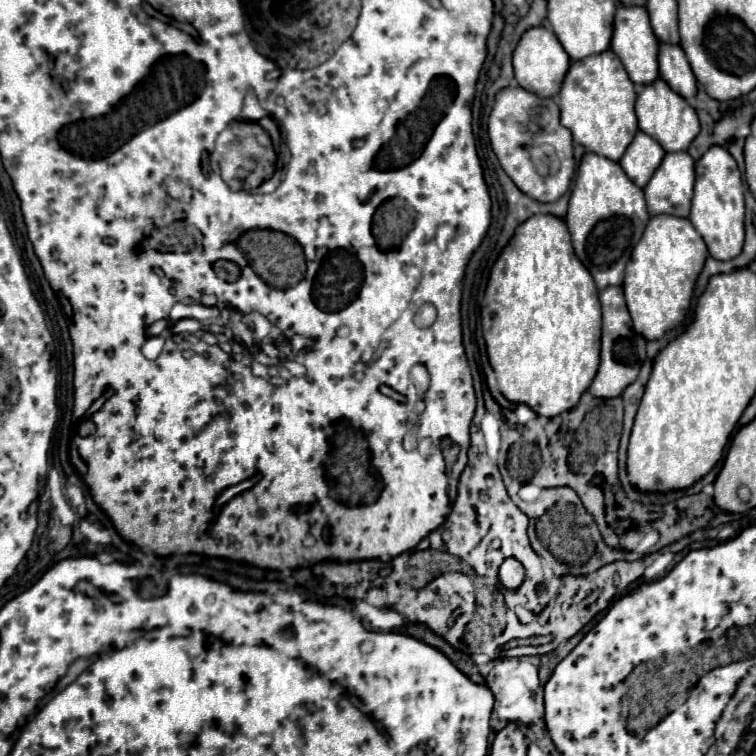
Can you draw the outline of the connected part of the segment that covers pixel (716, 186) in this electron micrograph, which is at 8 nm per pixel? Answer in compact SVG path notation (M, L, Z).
M710 146L696 162L696 184L690 222L704 238L708 252L716 260L730 260L744 244L744 190L736 160L724 146Z

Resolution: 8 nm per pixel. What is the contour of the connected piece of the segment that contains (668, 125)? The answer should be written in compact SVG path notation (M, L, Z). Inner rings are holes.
M656 78L652 84L642 86L640 94L636 96L636 116L638 116L640 130L648 132L648 136L660 142L660 146L666 152L686 150L694 140L694 136L700 132L700 124L694 108L686 102L686 98L676 94L662 78Z

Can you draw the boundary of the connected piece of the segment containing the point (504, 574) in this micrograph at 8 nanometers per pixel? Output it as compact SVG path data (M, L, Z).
M508 558L502 566L500 566L500 582L506 586L506 588L510 588L510 590L516 590L520 584L522 584L522 580L524 580L524 568L522 568L522 564L518 562L518 560L514 560L514 558Z

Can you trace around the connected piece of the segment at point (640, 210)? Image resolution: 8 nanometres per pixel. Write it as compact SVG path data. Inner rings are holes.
M586 152L580 160L576 182L564 218L572 234L572 244L580 262L590 270L598 290L618 286L624 280L624 266L644 224L648 224L648 210L644 190L638 188L622 170L622 166L606 156Z

